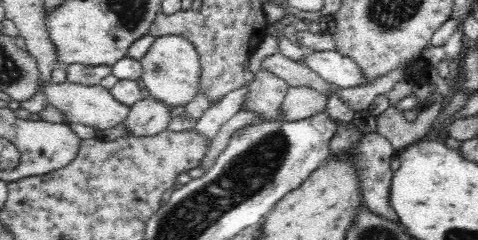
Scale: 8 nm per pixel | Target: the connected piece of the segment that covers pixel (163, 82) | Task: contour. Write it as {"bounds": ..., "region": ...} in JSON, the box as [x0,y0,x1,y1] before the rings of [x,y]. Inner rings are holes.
{"bounds":[140,35,201,107],"region":[[[169,35],[154,39],[153,44],[140,60],[141,80],[150,96],[171,107],[188,104],[199,93],[201,65],[199,55],[190,40],[182,36]]]}

